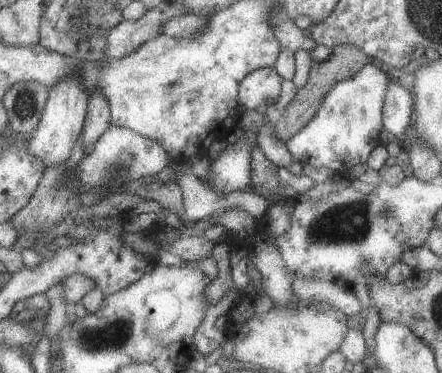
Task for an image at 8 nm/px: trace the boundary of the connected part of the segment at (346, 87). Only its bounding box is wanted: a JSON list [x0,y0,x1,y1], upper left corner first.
[285,63,388,174]

